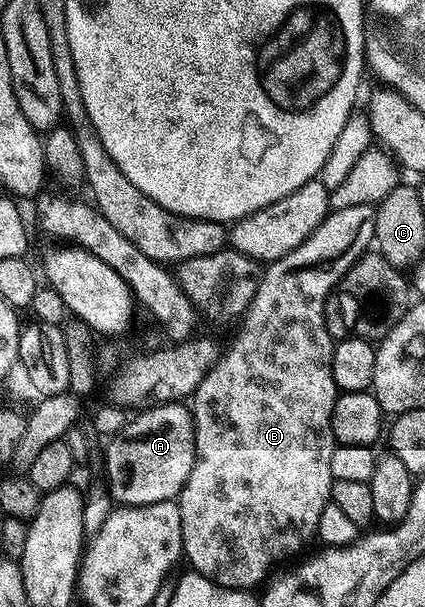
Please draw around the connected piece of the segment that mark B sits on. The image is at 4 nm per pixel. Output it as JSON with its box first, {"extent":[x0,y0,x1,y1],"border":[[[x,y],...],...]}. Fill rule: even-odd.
{"extent":[176,206,374,590],"border":[[[374,206],[331,210],[320,224],[320,228],[316,228],[316,232],[312,232],[312,236],[308,236],[308,240],[304,240],[300,248],[288,252],[288,256],[280,260],[269,263],[261,271],[256,296],[252,296],[250,307],[237,323],[238,331],[235,332],[230,347],[217,355],[217,361],[194,390],[192,413],[196,460],[192,464],[192,476],[188,476],[186,487],[178,493],[176,499],[182,521],[182,552],[185,561],[190,561],[189,569],[193,573],[203,574],[218,586],[227,586],[233,590],[250,590],[257,582],[262,584],[267,581],[277,562],[300,553],[310,541],[315,541],[320,524],[320,512],[324,512],[324,508],[331,502],[330,489],[334,483],[332,452],[336,445],[332,432],[332,408],[340,393],[338,385],[332,380],[332,352],[335,339],[330,337],[326,327],[326,298],[334,291],[334,285],[352,268],[352,264],[371,249],[374,240],[374,212]]]}

